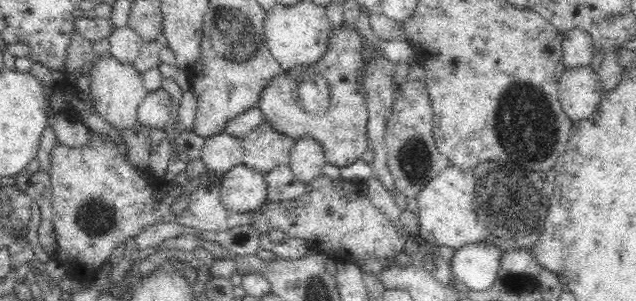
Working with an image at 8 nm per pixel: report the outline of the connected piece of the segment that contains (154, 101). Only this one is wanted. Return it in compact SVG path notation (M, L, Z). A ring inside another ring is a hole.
M163 88L148 91L138 105L137 121L146 126L164 128L170 119L172 97Z

